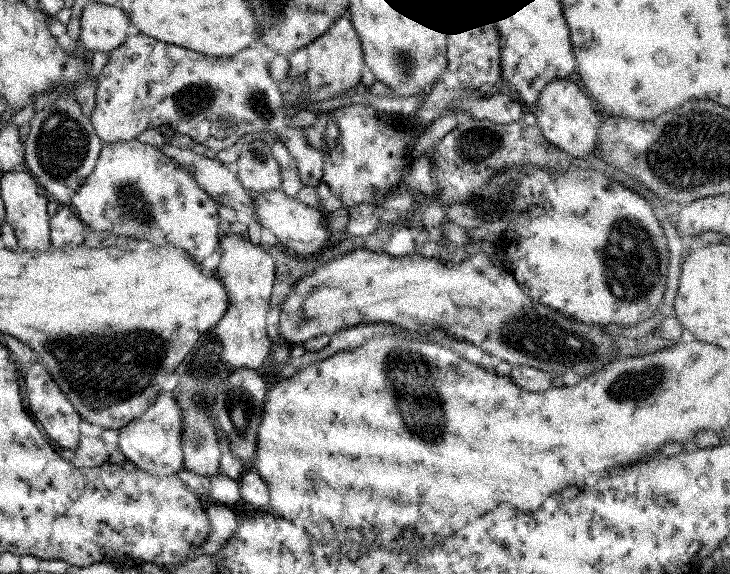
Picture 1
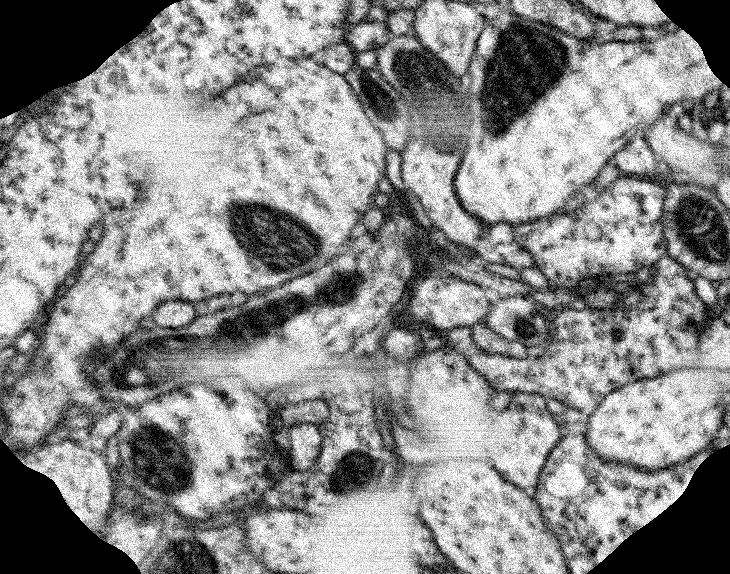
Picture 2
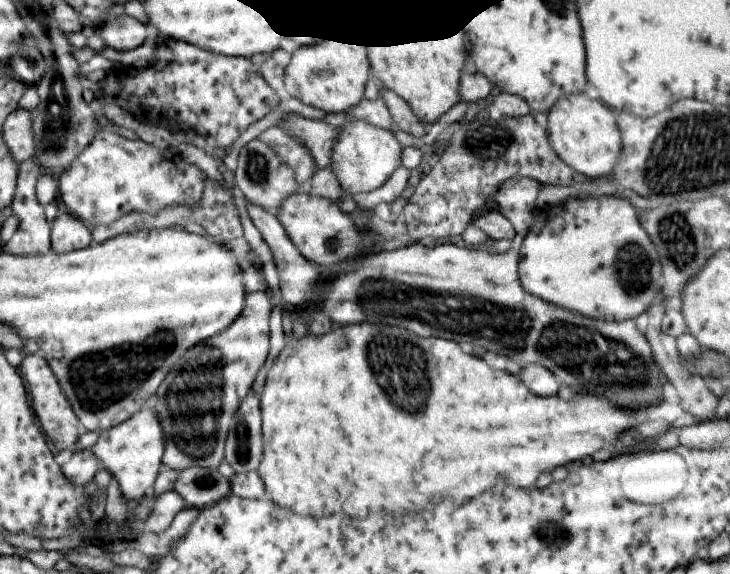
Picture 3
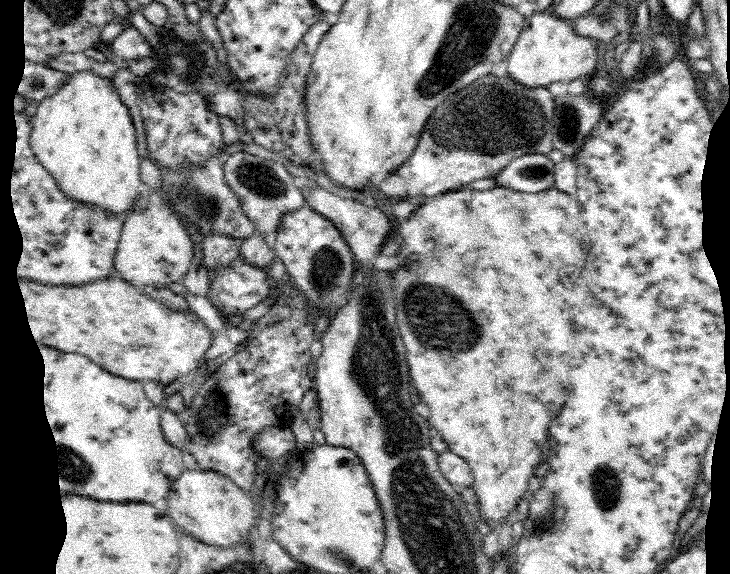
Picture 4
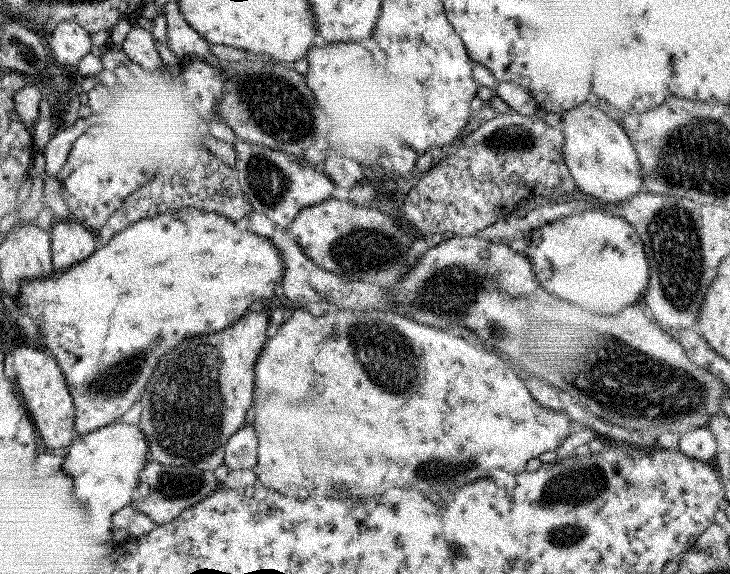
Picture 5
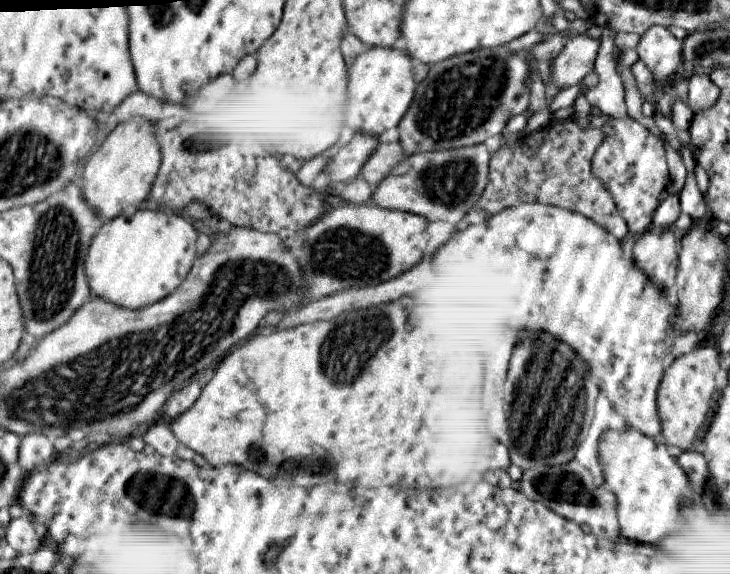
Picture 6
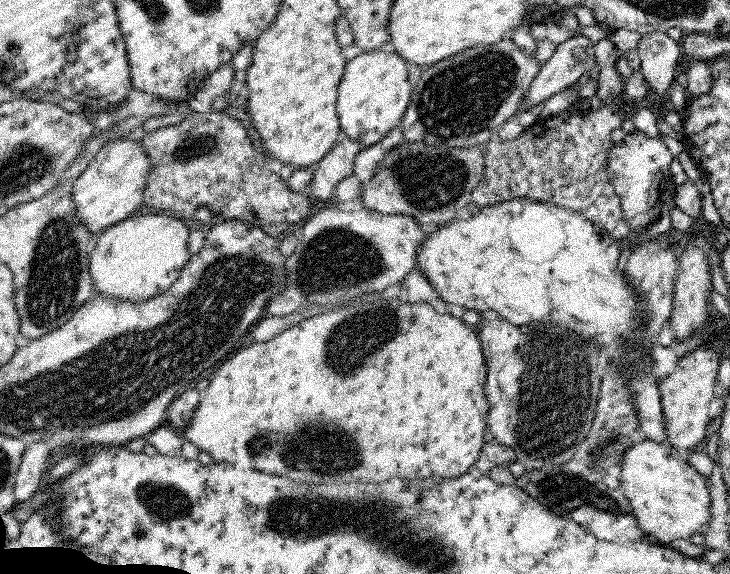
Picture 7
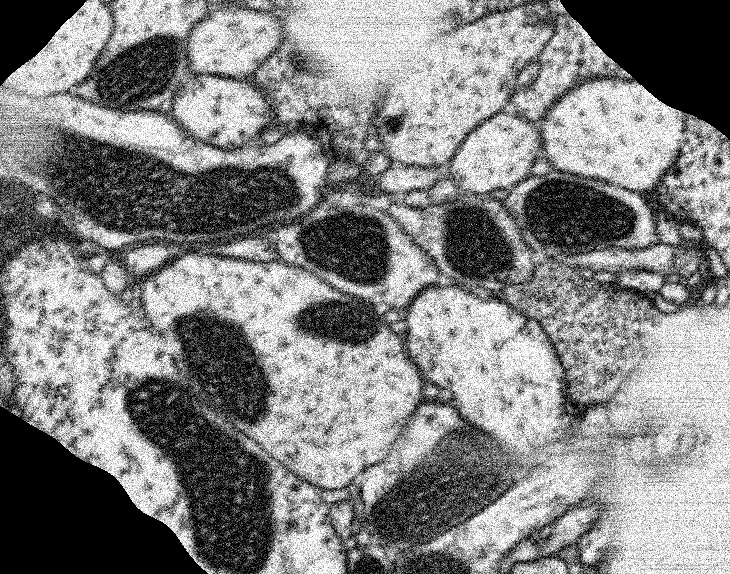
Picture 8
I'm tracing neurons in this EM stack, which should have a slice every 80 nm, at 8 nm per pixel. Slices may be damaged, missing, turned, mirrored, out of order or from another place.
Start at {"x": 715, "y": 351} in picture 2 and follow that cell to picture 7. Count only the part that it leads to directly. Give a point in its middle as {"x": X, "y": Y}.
{"x": 572, "y": 61}

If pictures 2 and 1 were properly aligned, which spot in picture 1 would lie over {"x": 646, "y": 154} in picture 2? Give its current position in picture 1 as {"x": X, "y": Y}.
{"x": 57, "y": 229}

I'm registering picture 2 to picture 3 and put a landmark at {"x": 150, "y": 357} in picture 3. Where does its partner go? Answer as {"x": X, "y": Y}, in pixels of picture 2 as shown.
{"x": 496, "y": 105}

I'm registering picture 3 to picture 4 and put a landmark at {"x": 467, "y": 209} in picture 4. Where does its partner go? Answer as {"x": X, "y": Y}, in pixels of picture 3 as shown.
{"x": 281, "y": 385}

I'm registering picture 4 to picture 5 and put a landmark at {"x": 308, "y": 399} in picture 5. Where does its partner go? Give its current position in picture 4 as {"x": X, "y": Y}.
{"x": 479, "y": 236}

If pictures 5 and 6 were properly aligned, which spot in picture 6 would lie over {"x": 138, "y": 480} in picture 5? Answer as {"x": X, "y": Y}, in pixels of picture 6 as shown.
{"x": 591, "y": 480}

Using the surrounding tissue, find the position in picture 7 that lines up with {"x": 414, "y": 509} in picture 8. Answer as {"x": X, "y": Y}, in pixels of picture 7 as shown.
{"x": 552, "y": 416}

